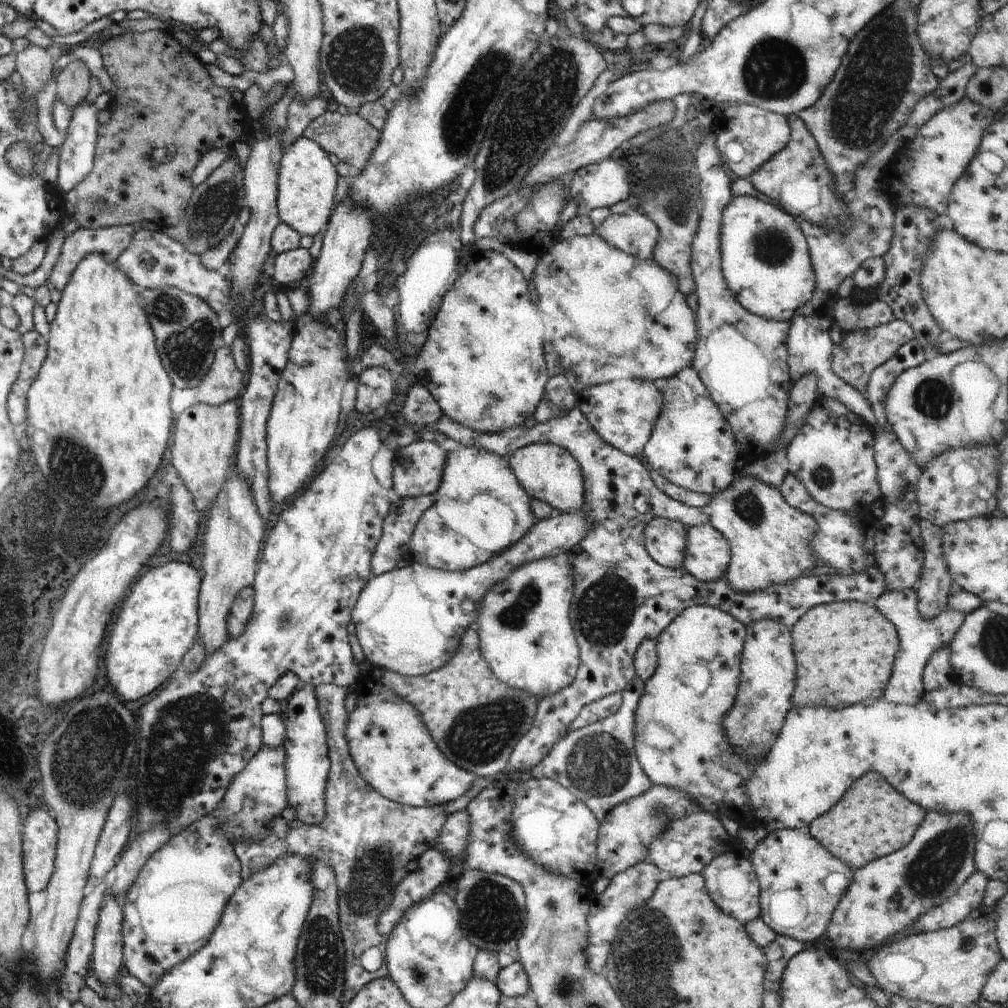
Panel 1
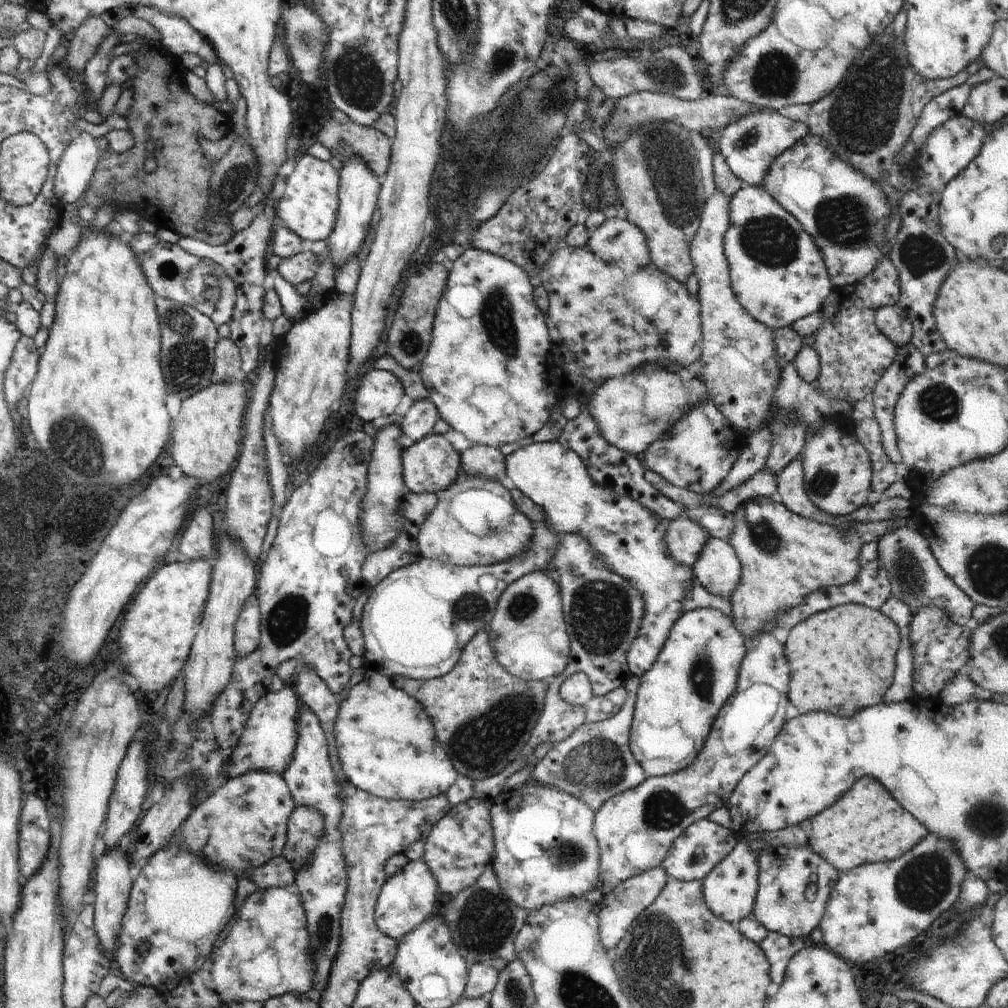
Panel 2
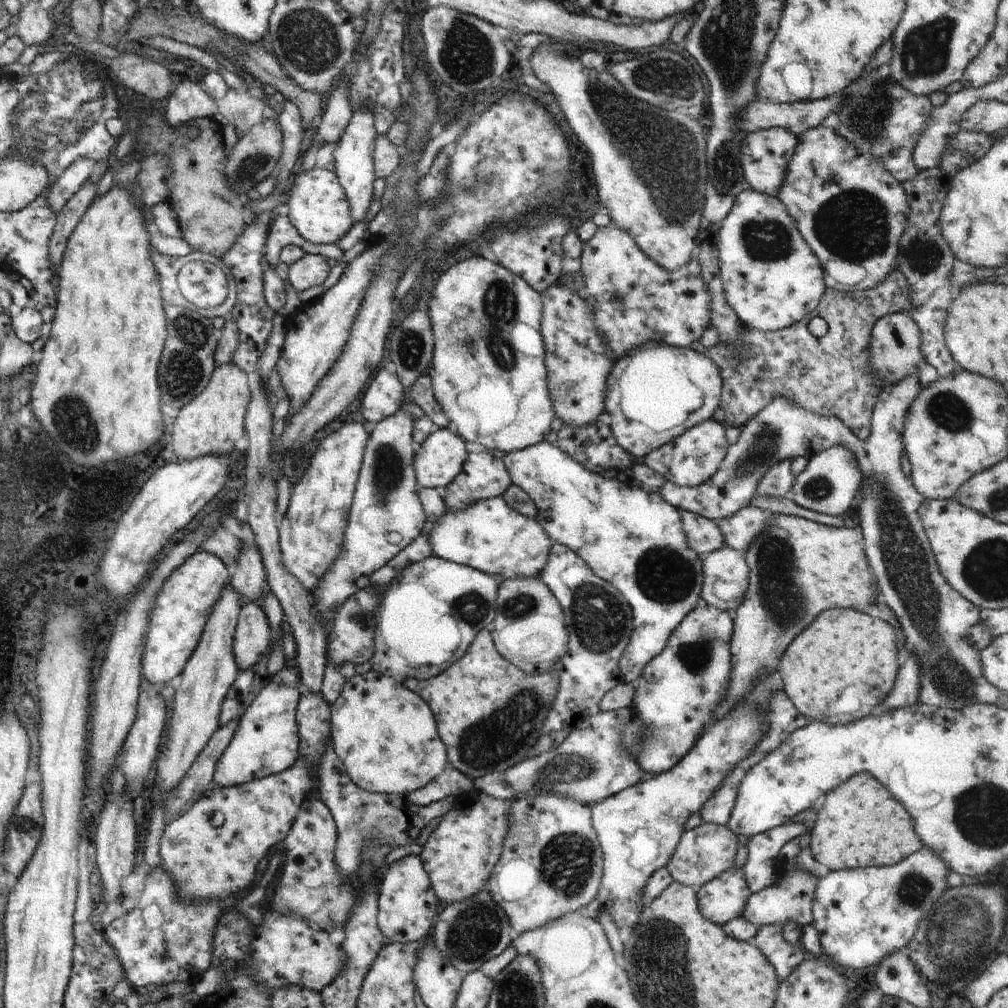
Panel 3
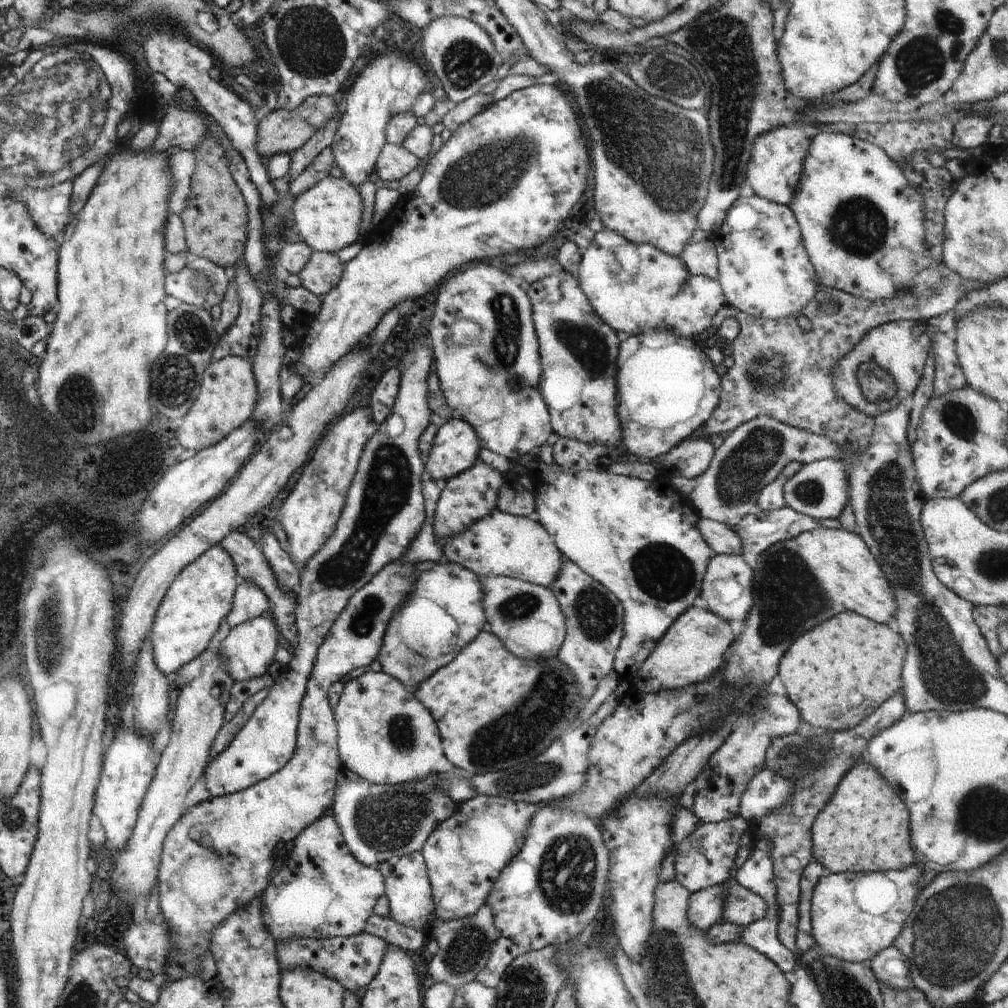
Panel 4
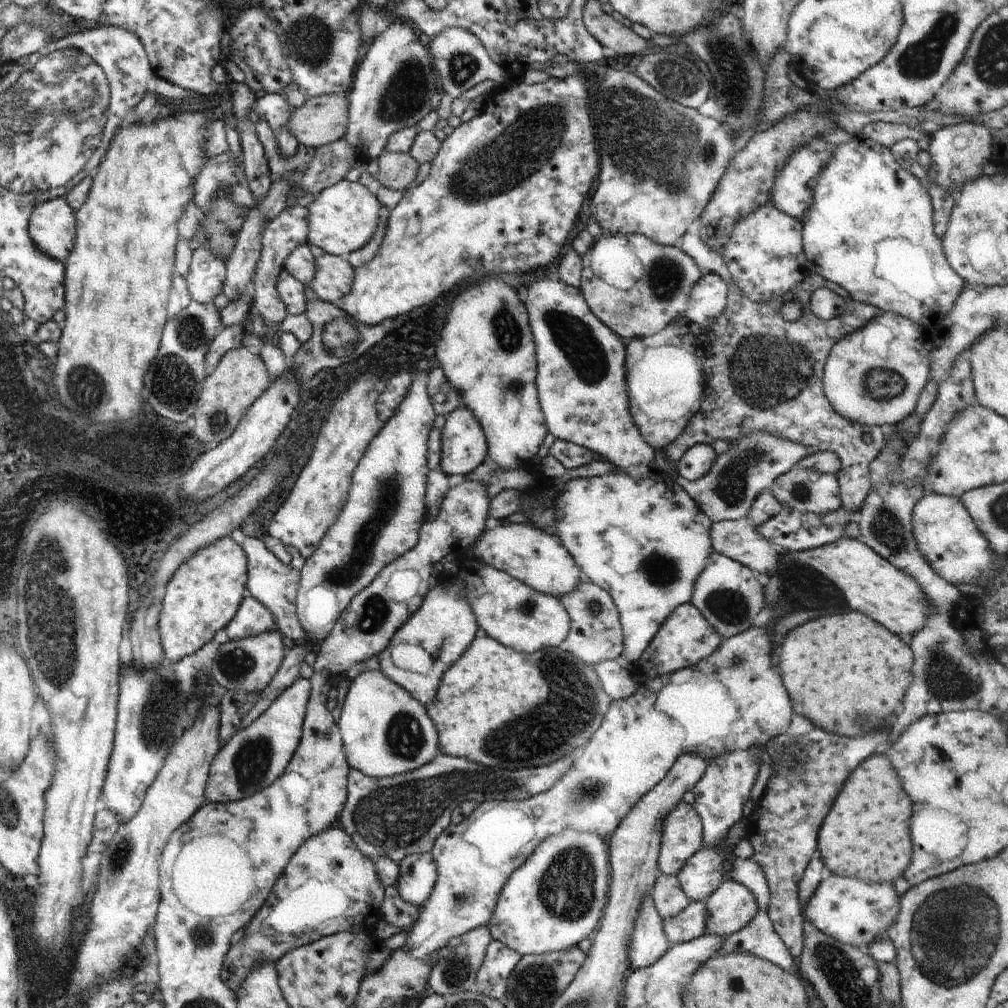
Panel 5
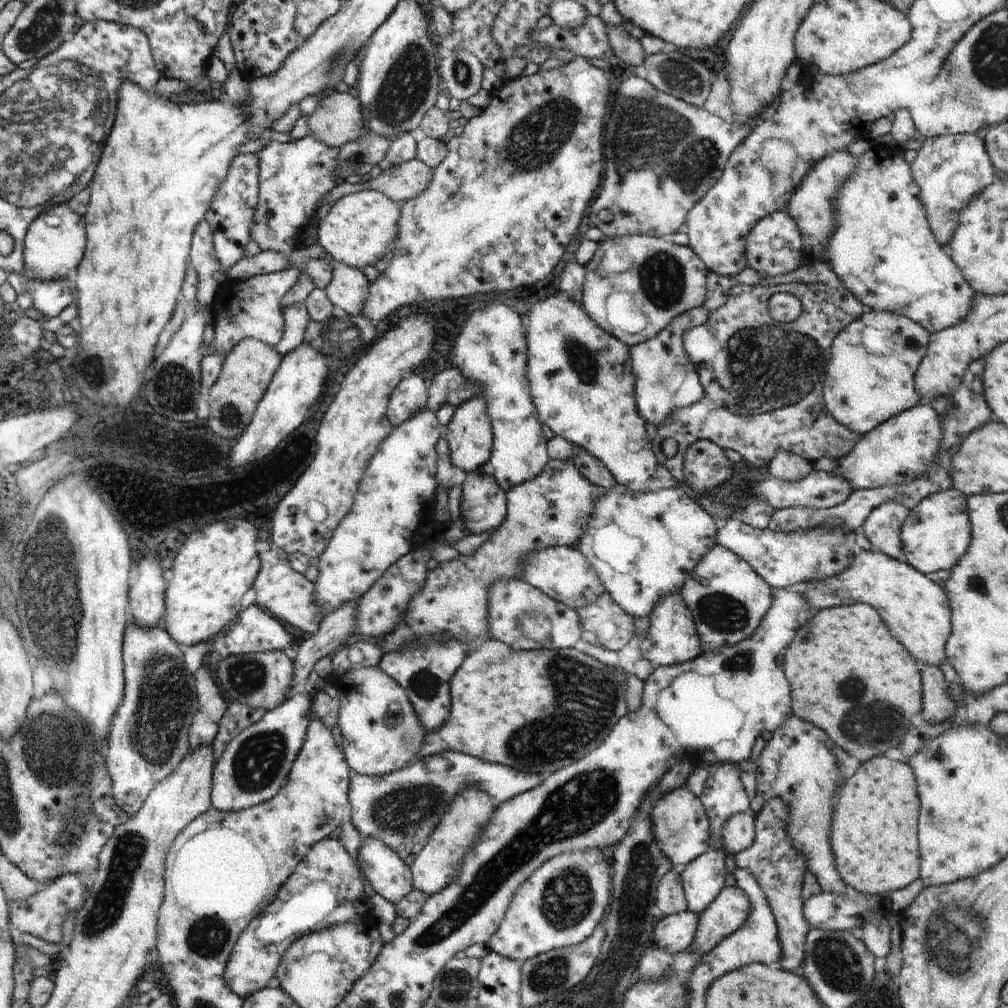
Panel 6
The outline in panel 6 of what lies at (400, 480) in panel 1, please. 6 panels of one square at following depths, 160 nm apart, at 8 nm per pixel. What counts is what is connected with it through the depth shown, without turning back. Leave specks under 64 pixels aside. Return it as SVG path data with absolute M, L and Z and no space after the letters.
M484 394L459 404L452 420L447 425L442 426L441 432L441 438L448 443L454 467L460 468L466 473L482 470L490 460L493 445L492 425L487 413L487 400Z

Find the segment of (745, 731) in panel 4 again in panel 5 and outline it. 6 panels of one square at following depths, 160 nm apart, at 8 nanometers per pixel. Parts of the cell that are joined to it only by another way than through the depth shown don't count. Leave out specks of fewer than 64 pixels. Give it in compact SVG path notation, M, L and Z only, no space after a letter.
M734 751L722 754L707 761L707 767L692 788L695 796L693 807L700 816L703 824L702 849L714 847L722 842L730 828L744 819L750 806L750 791L759 771L760 762L748 751Z

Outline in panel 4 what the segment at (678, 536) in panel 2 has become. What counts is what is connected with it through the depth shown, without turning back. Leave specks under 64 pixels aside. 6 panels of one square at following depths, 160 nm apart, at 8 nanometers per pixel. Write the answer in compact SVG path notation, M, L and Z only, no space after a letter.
M699 518L696 526L716 555L742 555L744 547L738 533L730 525Z

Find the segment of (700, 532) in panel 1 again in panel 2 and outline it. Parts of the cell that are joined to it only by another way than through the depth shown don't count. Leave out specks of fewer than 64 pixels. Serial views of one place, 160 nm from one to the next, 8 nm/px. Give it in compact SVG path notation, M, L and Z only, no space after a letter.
M709 536L692 570L698 584L729 600L740 582L741 562L729 542Z

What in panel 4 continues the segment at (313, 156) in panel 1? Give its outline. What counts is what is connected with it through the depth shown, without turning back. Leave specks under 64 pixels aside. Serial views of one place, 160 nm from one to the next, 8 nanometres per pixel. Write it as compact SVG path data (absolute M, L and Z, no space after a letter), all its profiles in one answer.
M326 177L290 204L294 229L314 251L336 253L361 240L362 199L358 189L344 178Z

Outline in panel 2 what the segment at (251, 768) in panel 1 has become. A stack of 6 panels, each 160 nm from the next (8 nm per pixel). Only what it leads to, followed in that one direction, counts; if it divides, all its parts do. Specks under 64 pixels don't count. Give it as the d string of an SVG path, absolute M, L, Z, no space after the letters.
M252 771L219 785L216 792L199 802L166 843L188 850L216 868L247 873L283 853L287 822L295 805L282 775Z

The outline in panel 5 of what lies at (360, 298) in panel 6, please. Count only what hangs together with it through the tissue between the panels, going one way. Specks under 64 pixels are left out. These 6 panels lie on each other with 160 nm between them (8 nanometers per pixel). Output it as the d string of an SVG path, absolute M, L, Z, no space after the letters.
M312 244L309 247L316 263L314 280L309 287L317 294L318 299L335 305L350 294L354 268L347 260L329 255L320 247Z

